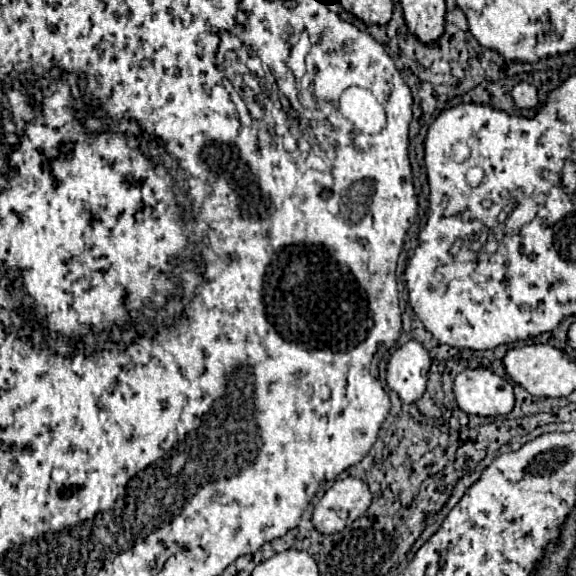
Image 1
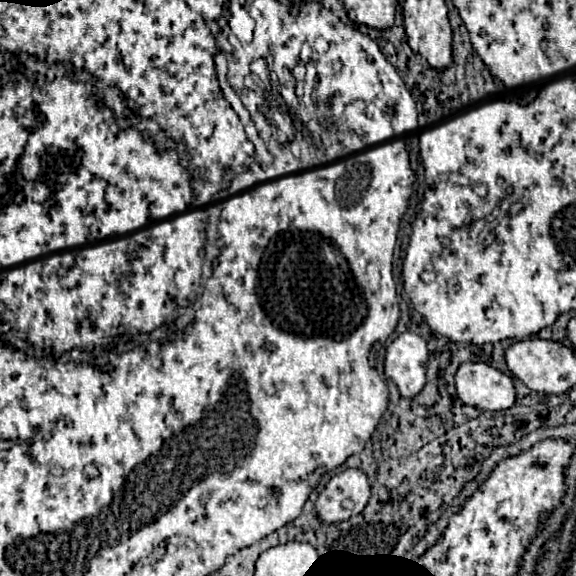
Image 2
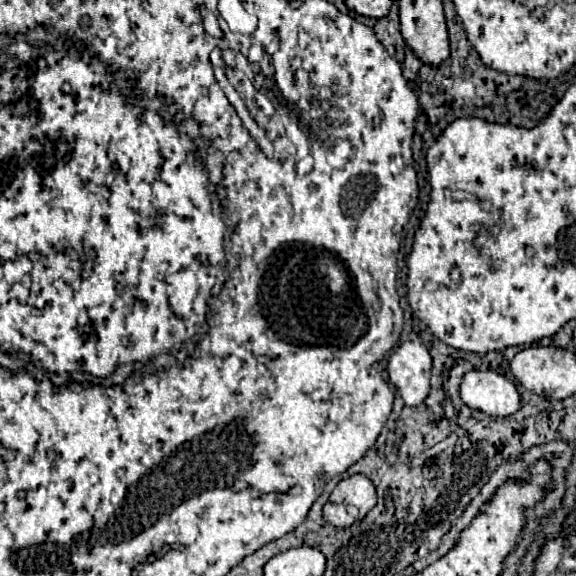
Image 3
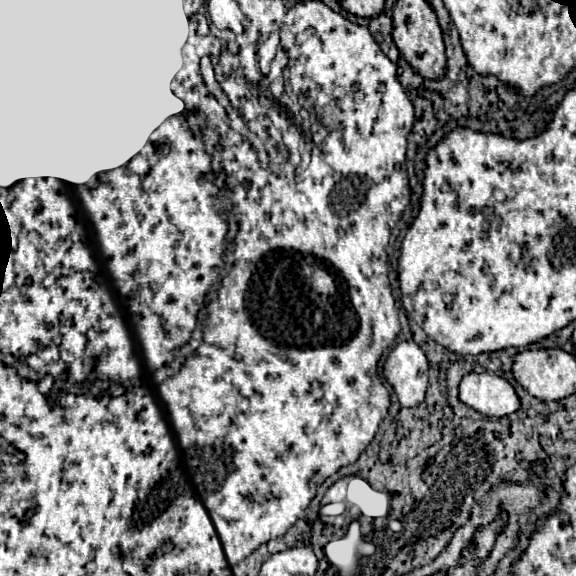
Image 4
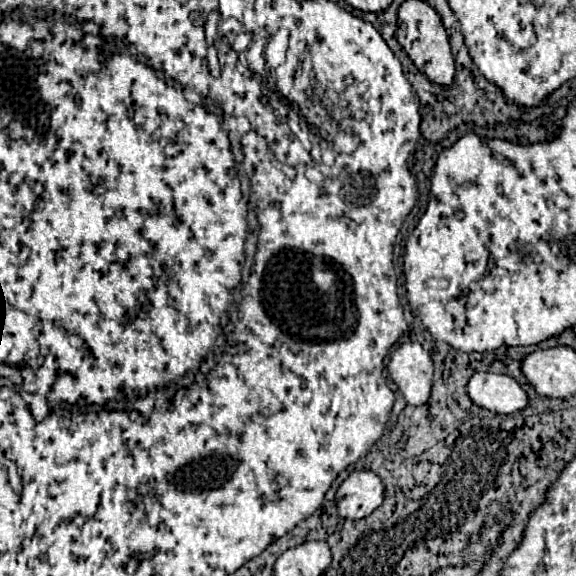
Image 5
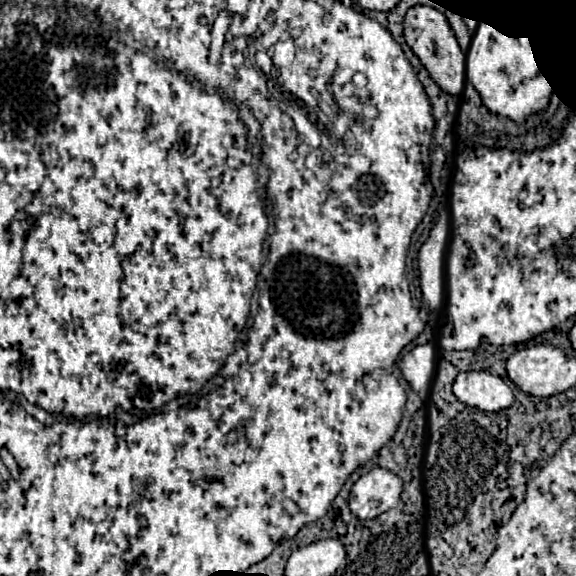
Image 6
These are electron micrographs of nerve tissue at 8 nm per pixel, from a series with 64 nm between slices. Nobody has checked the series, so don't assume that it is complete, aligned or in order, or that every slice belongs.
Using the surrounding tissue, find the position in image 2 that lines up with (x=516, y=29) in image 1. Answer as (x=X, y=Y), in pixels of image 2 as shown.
(x=522, y=47)

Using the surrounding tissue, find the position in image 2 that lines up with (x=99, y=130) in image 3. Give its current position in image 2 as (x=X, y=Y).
(x=103, y=142)

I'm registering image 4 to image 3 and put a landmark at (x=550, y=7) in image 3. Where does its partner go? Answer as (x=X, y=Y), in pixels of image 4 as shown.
(x=546, y=8)

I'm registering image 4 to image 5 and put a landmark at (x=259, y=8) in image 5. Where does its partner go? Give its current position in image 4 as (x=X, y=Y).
(x=252, y=10)

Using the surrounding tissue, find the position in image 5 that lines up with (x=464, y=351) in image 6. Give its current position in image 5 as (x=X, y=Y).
(x=483, y=353)

